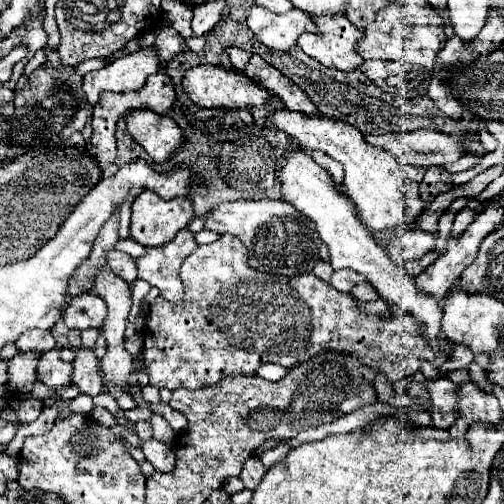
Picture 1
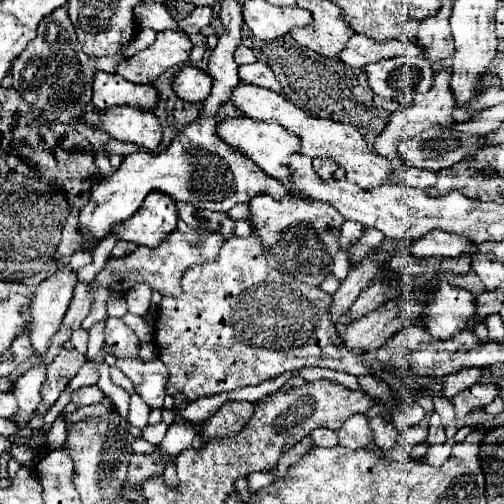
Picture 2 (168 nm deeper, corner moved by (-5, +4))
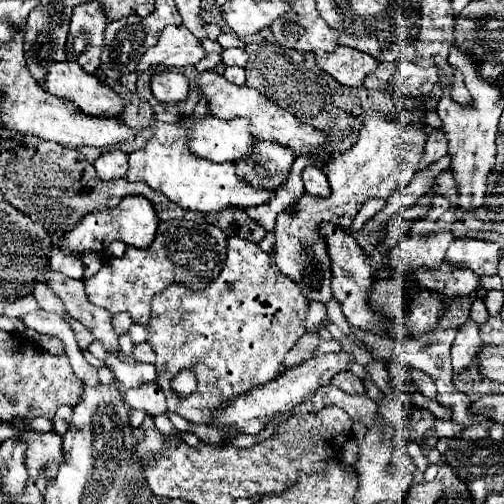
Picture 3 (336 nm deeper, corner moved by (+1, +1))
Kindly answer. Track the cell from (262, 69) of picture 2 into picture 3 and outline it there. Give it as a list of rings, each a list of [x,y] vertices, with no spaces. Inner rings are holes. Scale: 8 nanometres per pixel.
[[[226,67],[224,79],[234,85],[244,85],[244,69],[242,67]]]

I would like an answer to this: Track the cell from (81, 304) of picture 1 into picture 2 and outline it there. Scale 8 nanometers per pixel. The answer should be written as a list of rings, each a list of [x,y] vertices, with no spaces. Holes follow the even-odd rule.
[[[114,316],[106,318],[104,336],[106,336],[106,344],[112,348],[112,354],[114,354],[116,358],[136,358],[140,340],[138,340],[136,334],[122,322],[122,318],[114,318]]]

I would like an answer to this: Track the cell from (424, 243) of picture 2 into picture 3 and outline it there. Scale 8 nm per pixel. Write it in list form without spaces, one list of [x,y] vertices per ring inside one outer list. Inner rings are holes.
[[[460,237],[454,239],[446,251],[444,263],[472,269],[476,275],[498,275],[498,263],[502,257],[500,245],[484,239]]]

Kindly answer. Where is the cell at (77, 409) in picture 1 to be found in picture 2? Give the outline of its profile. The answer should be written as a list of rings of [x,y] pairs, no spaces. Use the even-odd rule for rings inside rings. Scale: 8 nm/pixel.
[[[57,418],[52,424],[51,430],[48,434],[47,441],[45,443],[45,449],[55,450],[62,447],[67,437],[67,423]]]

